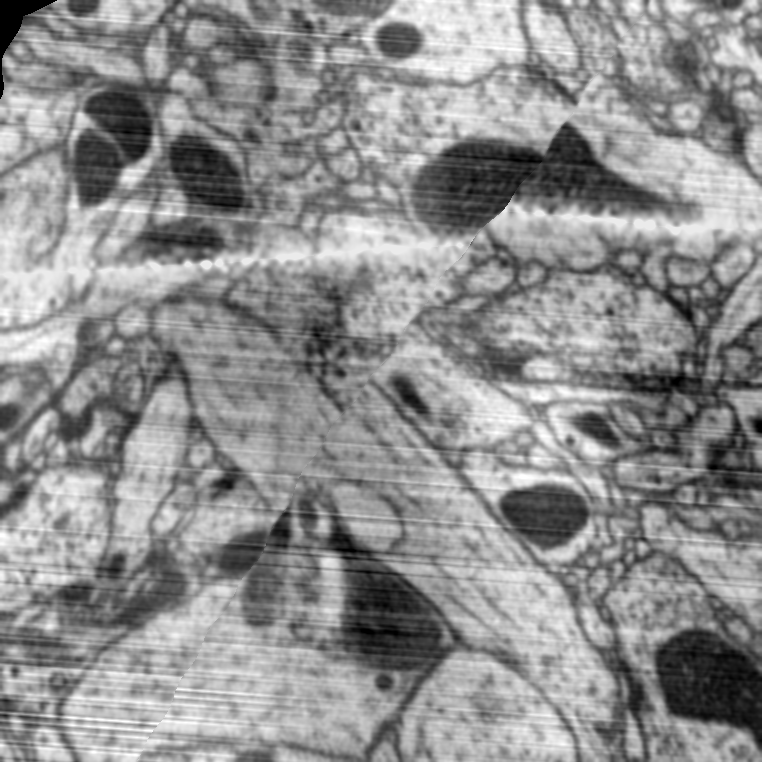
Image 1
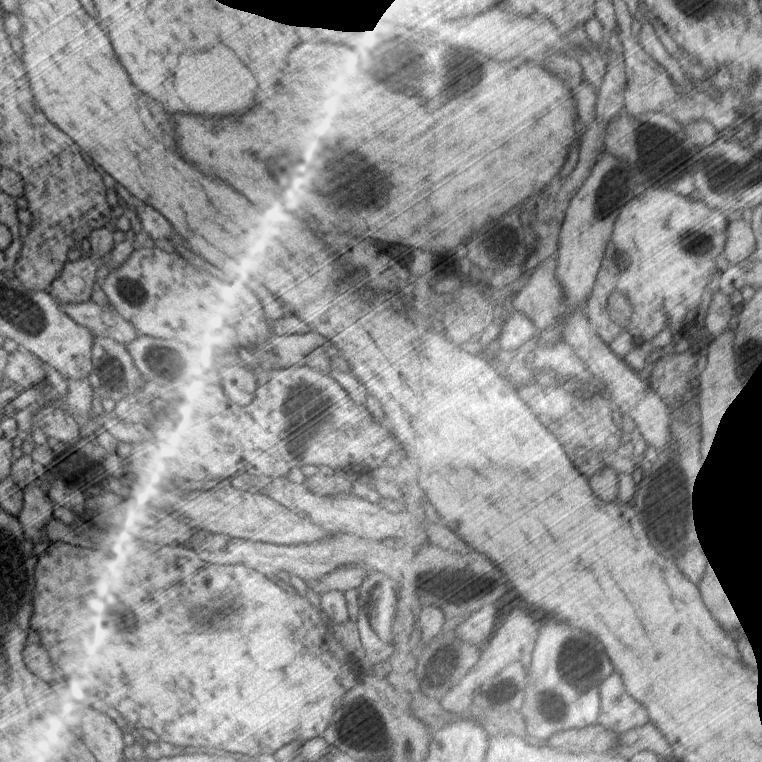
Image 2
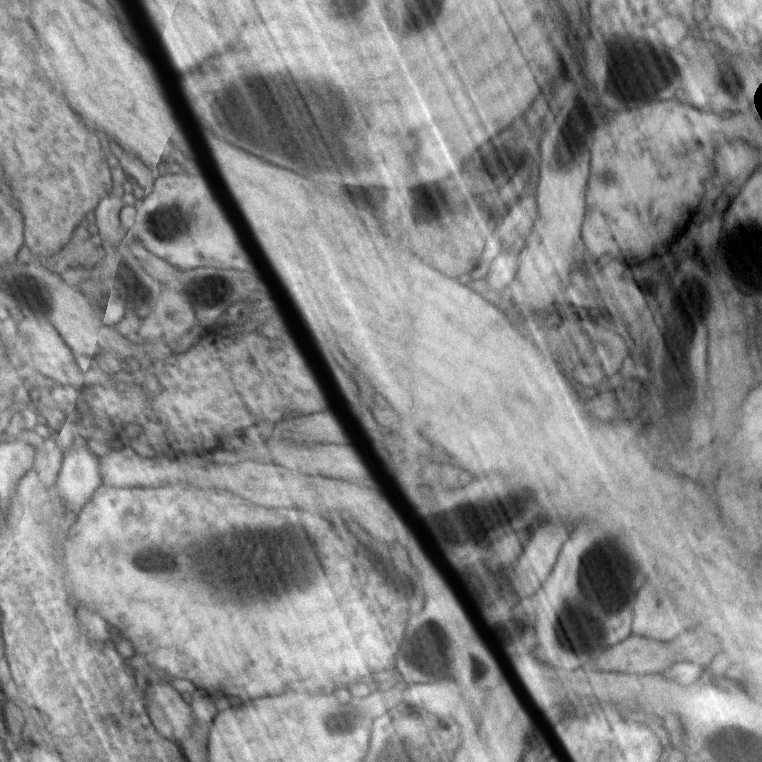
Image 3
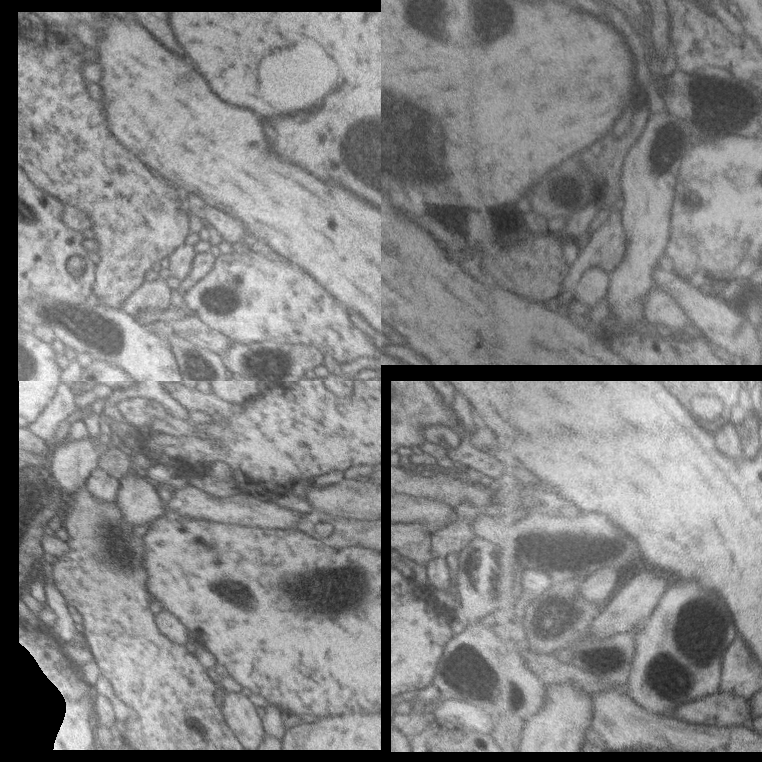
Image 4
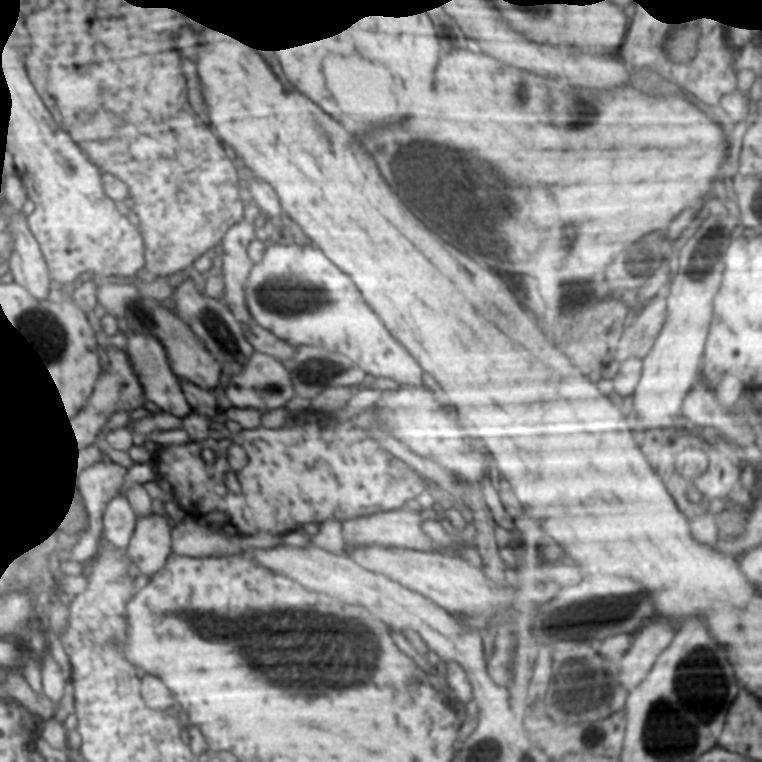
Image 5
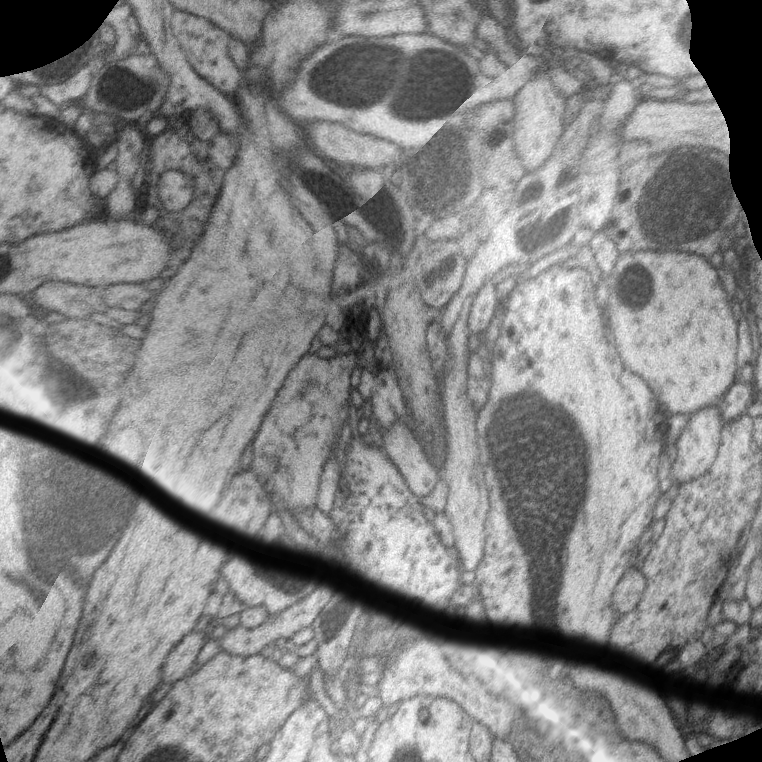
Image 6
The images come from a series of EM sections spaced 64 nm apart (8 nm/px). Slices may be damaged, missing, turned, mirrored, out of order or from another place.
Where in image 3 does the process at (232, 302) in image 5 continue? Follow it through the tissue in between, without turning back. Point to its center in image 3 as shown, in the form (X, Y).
(108, 211)

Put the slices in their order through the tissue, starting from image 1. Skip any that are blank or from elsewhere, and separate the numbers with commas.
1, 6, 5, 3, 4, 2

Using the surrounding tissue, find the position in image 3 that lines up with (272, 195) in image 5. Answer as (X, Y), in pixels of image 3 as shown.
(136, 159)

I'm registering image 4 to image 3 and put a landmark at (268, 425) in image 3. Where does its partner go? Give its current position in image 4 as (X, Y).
(338, 475)

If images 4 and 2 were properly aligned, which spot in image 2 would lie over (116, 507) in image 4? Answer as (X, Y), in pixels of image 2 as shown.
(12, 530)

